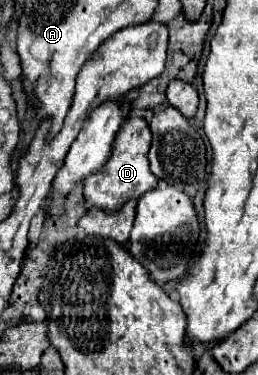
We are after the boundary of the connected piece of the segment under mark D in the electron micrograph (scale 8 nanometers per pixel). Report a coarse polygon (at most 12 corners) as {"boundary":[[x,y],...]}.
{"boundary":[[142,116],[120,126],[86,200],[114,214],[156,188],[152,132]]}

